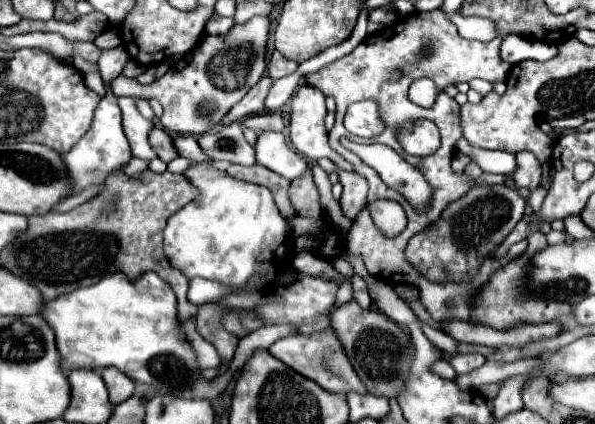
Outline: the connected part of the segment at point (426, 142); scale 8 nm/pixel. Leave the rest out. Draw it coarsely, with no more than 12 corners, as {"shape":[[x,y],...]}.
{"shape":[[416,119],[412,129],[396,137],[406,153],[432,155],[440,133],[428,119]]}

